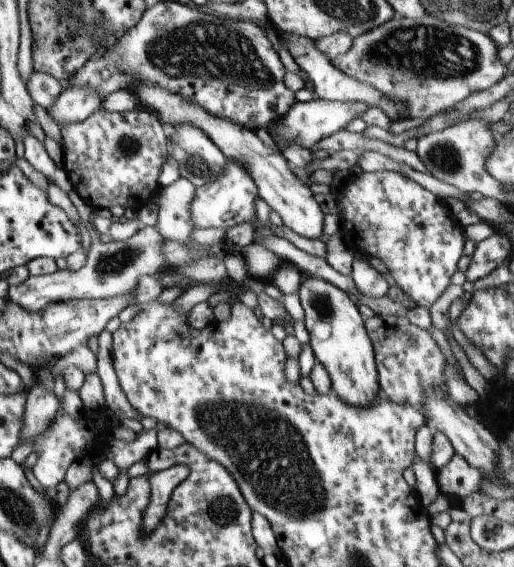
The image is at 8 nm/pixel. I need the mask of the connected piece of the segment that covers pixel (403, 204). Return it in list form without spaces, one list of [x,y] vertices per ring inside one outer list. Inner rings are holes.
[[[384,170],[356,175],[336,191],[335,197],[342,207],[340,232],[345,246],[356,254],[378,257],[388,267],[397,287],[417,305],[430,308],[450,284],[464,253],[463,228],[443,200],[400,172]]]

